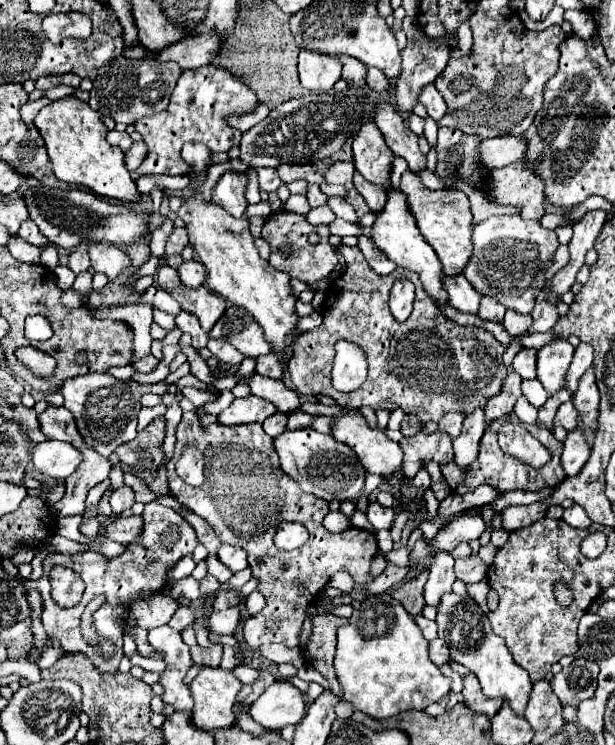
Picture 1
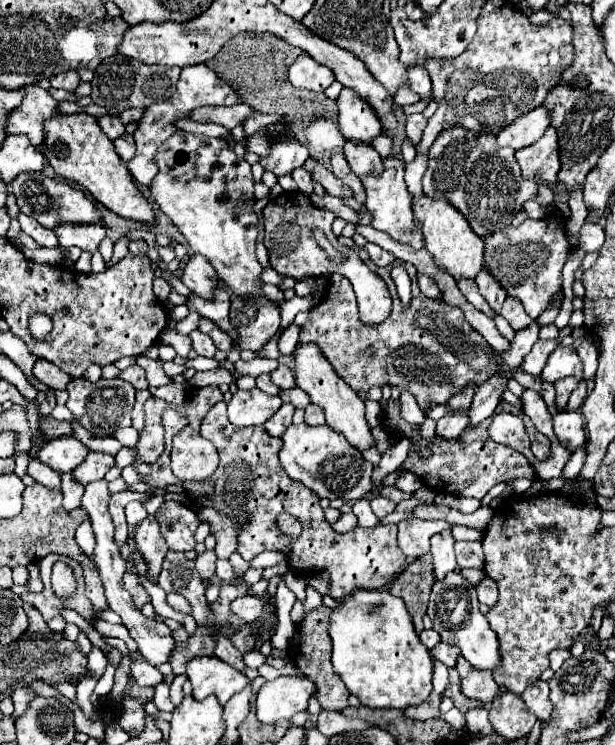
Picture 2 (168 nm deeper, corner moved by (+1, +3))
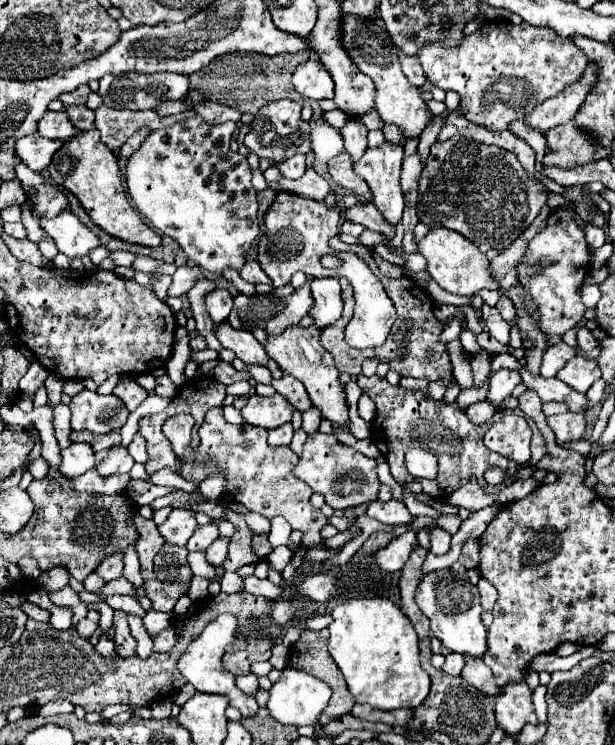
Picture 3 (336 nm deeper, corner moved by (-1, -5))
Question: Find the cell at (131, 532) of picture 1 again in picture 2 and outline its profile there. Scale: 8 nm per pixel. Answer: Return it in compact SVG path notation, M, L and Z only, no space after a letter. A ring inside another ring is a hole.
M147 516L145 520L141 520L135 526L133 540L135 540L137 550L143 554L145 562L149 566L149 580L157 582L163 558L165 558L165 554L167 554L169 548L165 544L165 538L159 532L159 524L157 524L155 516Z

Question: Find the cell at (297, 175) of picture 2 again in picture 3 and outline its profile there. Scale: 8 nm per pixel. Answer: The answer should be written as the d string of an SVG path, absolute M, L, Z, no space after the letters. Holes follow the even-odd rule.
M295 154L295 158L287 158L287 160L281 160L277 162L277 168L279 172L285 176L285 178L291 178L291 180L297 180L305 174L305 156L303 154Z

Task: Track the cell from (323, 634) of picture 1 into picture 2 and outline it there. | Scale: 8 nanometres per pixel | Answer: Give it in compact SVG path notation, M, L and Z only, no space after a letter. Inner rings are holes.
M319 606L319 608L315 608L315 610L311 610L311 612L305 616L303 622L317 622L317 630L315 630L313 634L305 636L303 630L301 630L301 624L299 624L297 630L295 630L295 636L293 636L293 640L291 640L291 646L287 646L287 654L289 654L291 660L301 668L301 672L317 684L317 688L319 688L319 692L317 692L319 704L321 704L325 710L343 710L343 708L347 708L349 690L347 690L347 686L339 680L339 676L333 672L333 666L331 666L331 638L329 638L329 632L327 632L331 612L333 612L333 610L327 608L327 606Z

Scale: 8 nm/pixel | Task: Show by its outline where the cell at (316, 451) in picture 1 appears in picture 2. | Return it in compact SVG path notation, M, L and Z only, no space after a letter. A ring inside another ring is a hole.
M291 424L281 436L283 446L279 452L281 466L293 478L303 482L319 498L341 498L341 500L359 500L371 490L371 472L373 466L363 458L357 448L353 448L341 434L325 426L307 426Z

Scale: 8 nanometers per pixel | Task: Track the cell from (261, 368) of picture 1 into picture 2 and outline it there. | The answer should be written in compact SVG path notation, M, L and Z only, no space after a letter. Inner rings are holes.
M279 366L277 370L273 370L273 372L271 372L271 382L273 382L275 386L283 388L283 390L297 386L297 384L295 384L295 374L293 374L287 366Z

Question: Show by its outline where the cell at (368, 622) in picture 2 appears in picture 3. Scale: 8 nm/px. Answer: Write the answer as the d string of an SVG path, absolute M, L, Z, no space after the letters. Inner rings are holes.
M387 598L345 600L331 612L329 654L341 668L355 702L379 710L417 708L429 694L429 676L419 664L415 628L399 606Z

